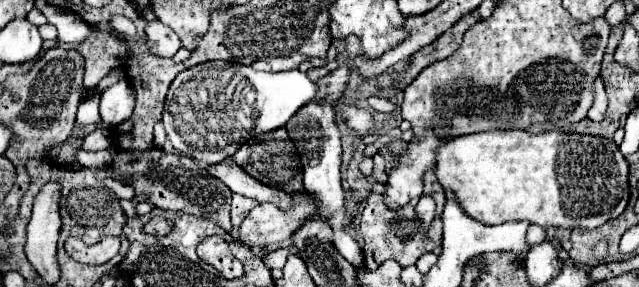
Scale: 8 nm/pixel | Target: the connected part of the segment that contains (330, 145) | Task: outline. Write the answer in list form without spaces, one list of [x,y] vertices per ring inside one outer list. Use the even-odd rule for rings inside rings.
[[[340,65],[338,69],[330,71],[326,77],[318,79],[320,85],[320,93],[326,95],[326,101],[312,101],[310,105],[304,105],[286,125],[288,135],[292,137],[300,159],[302,159],[302,167],[304,167],[304,189],[308,191],[308,195],[314,199],[316,203],[316,215],[320,219],[324,219],[330,229],[334,231],[332,243],[336,247],[336,251],[350,261],[354,267],[362,265],[362,251],[358,247],[358,243],[350,237],[350,233],[346,233],[344,229],[344,219],[346,219],[346,205],[344,205],[344,189],[340,185],[340,163],[342,163],[342,145],[340,145],[340,131],[336,127],[336,111],[334,111],[334,103],[342,97],[344,89],[348,83],[348,67]]]

